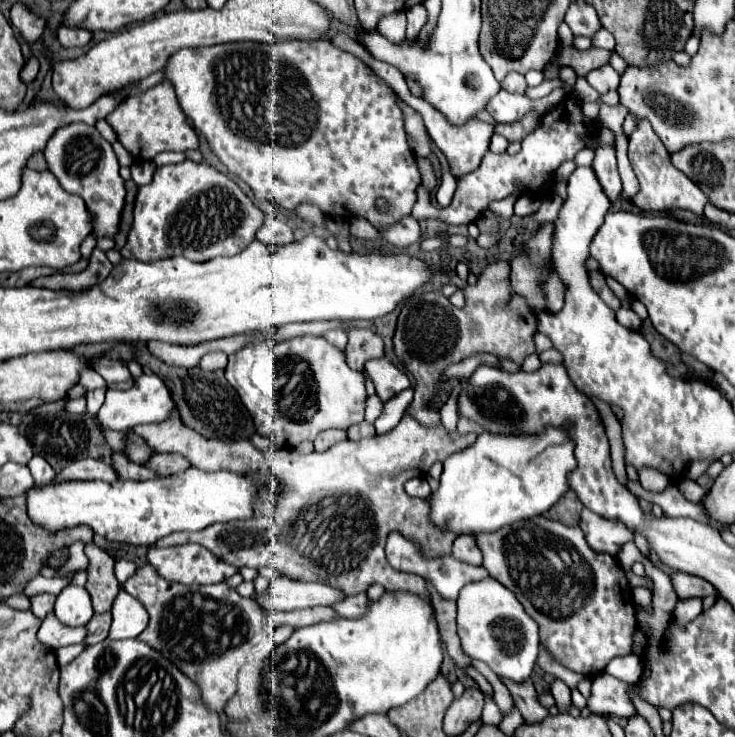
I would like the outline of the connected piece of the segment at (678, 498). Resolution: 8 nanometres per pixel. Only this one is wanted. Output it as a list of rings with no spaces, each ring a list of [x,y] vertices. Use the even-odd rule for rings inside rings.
[[[628,479],[627,487],[636,497],[643,498],[651,504],[659,504],[663,508],[665,516],[687,516],[687,518],[701,520],[705,524],[717,526],[715,522],[709,522],[707,514],[703,512],[703,508],[699,504],[693,504],[693,502],[685,500],[675,484],[667,486],[663,492],[648,492],[641,487],[639,482]]]

